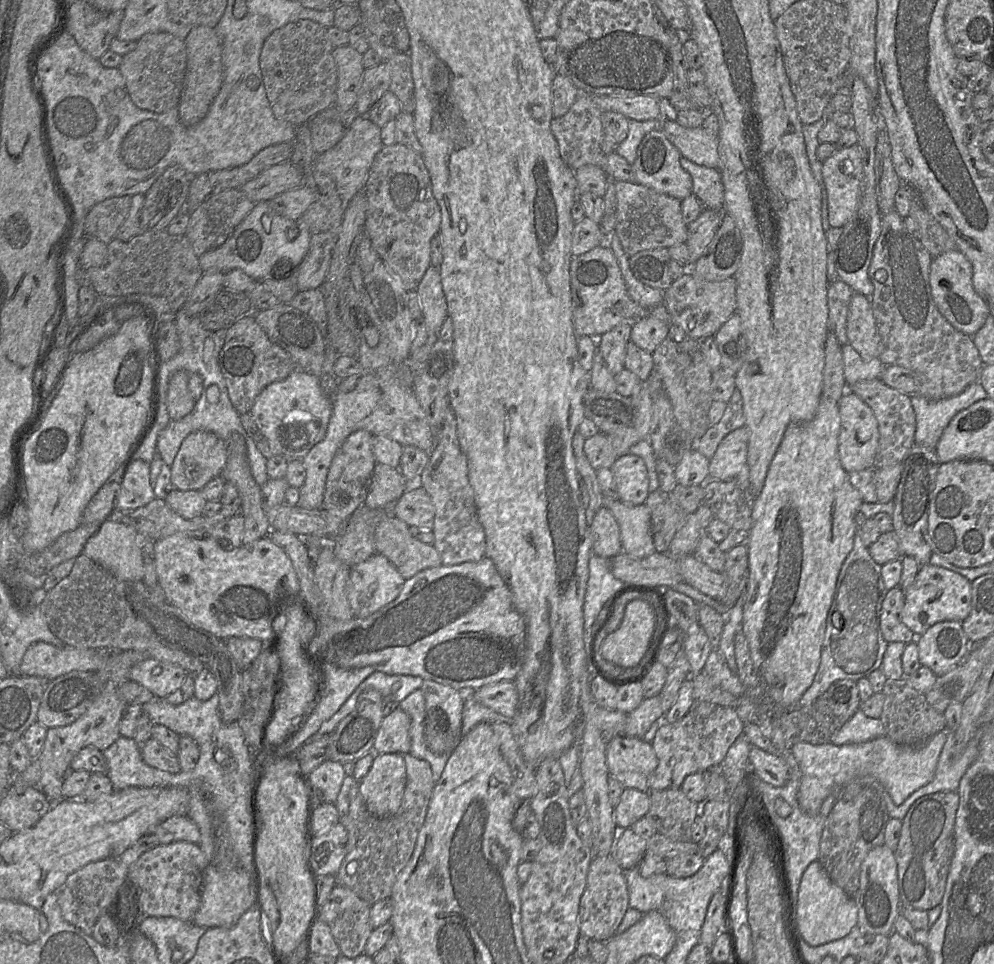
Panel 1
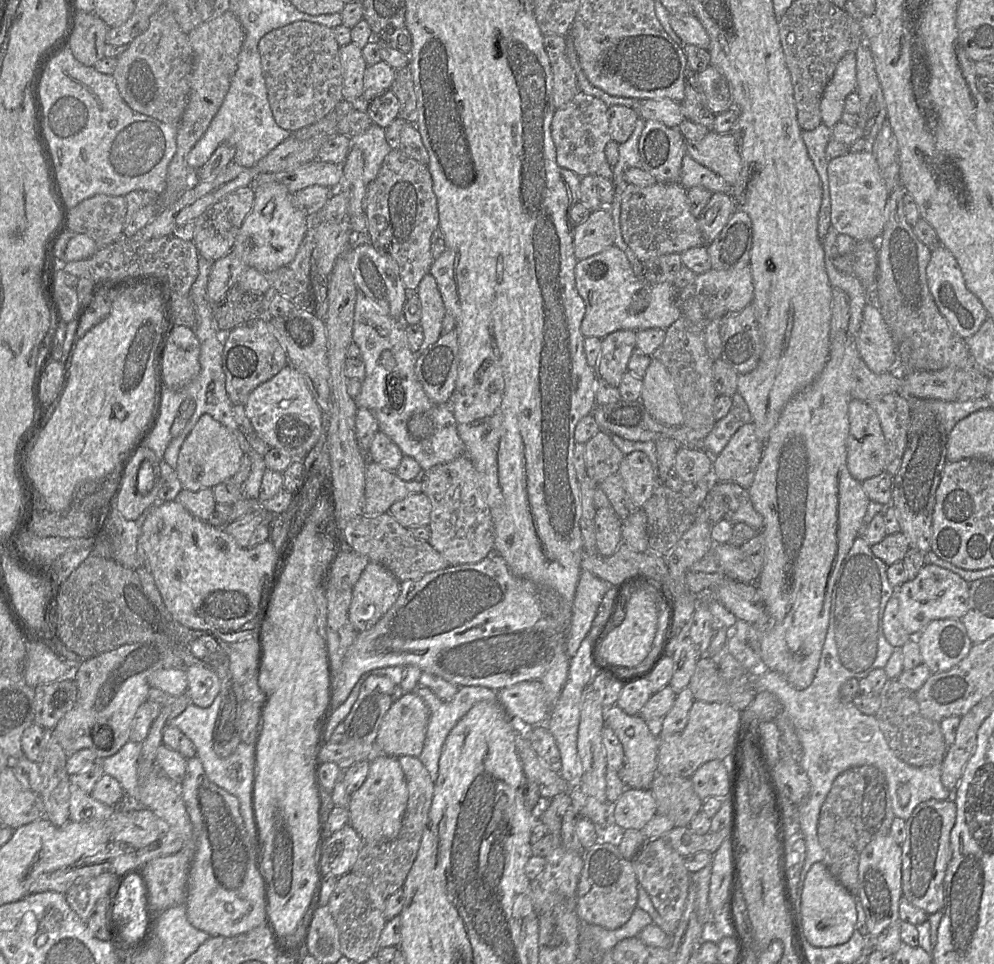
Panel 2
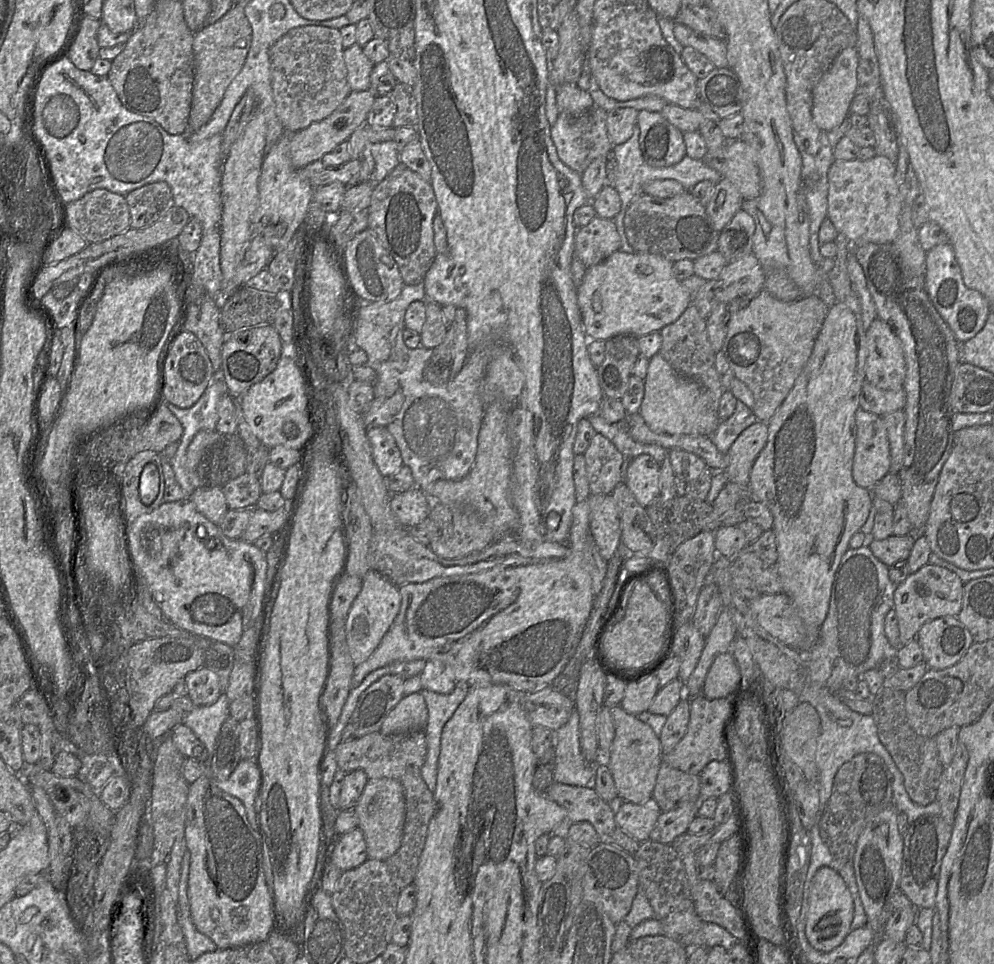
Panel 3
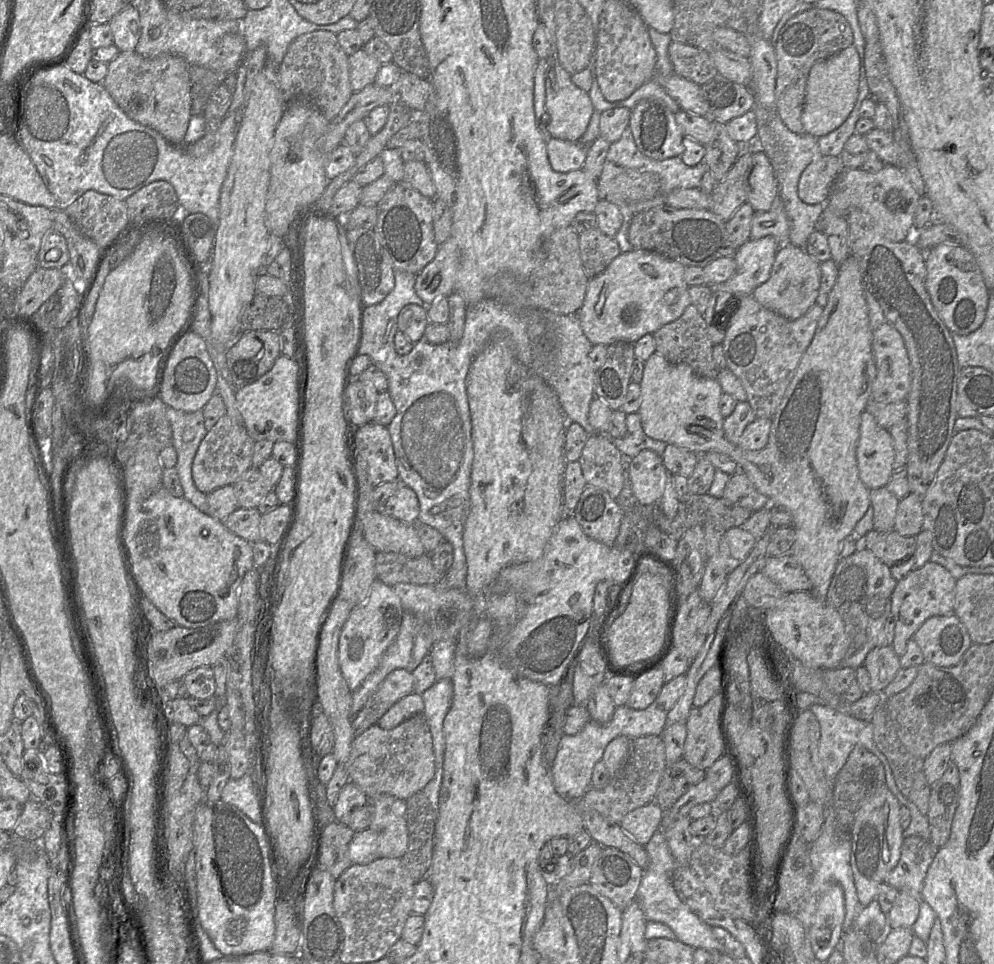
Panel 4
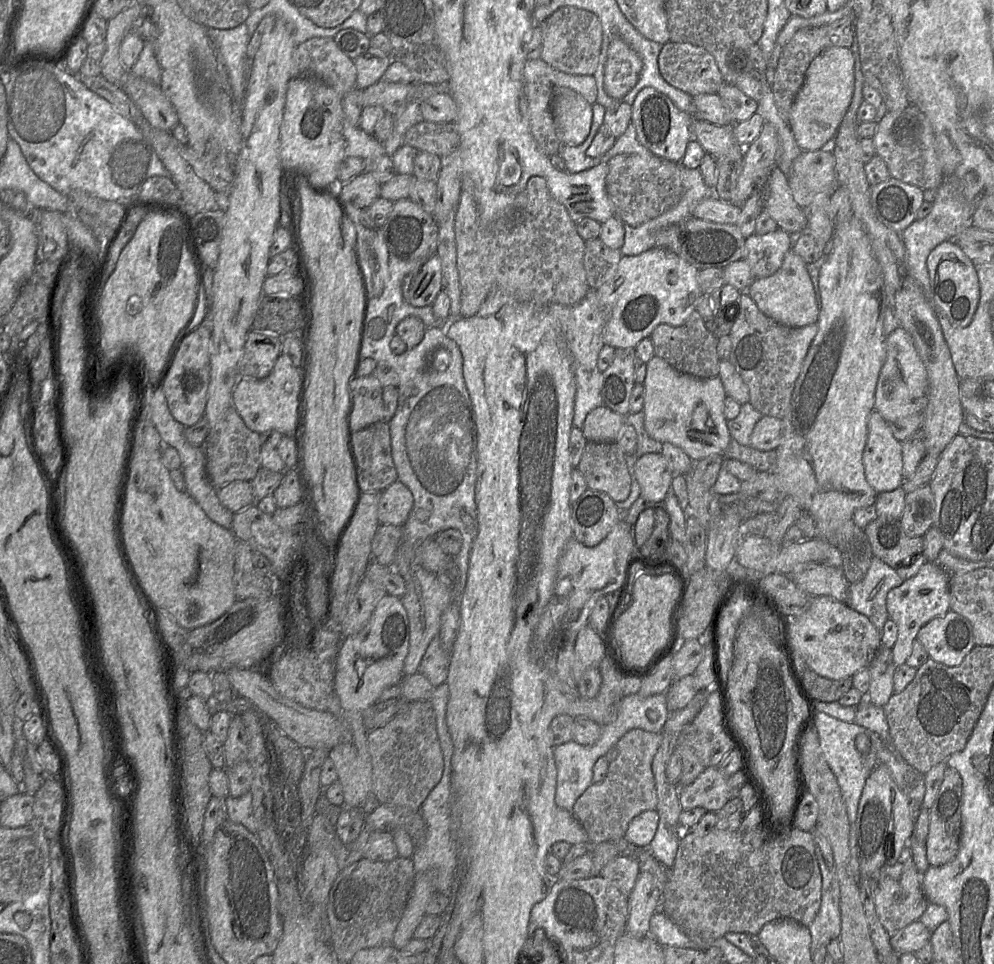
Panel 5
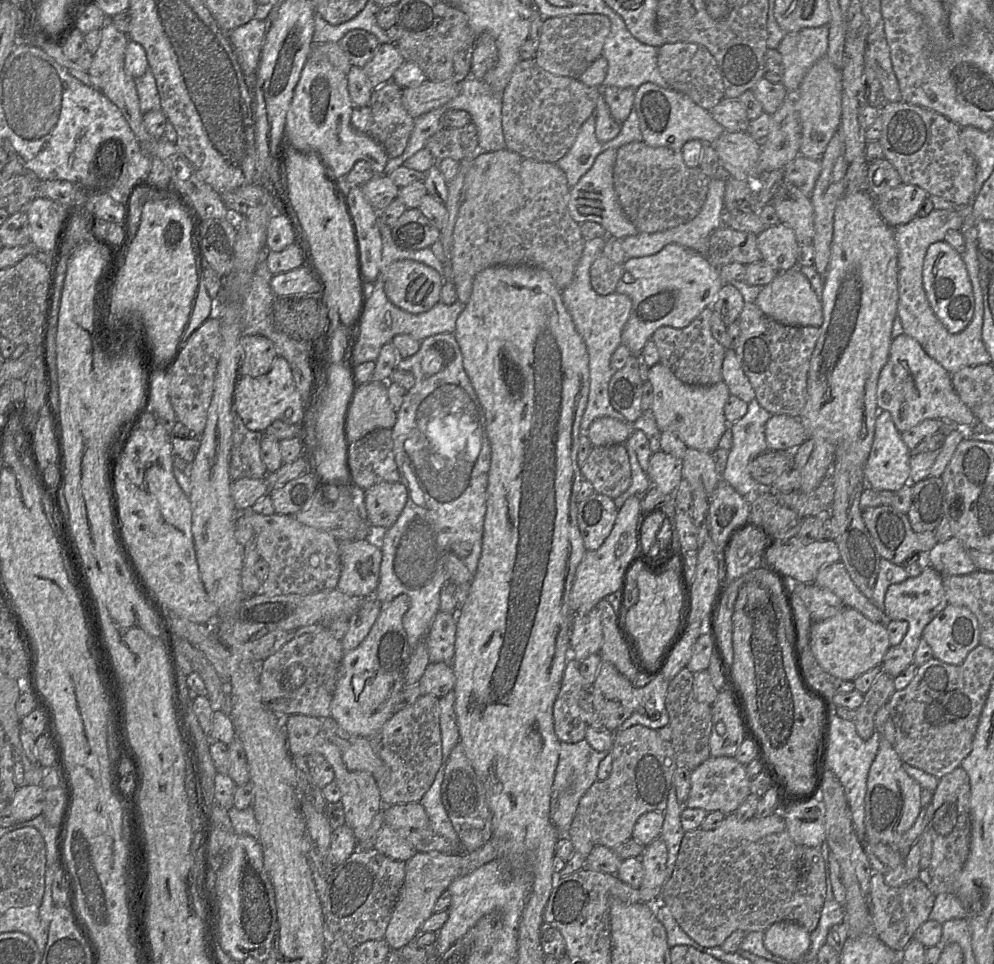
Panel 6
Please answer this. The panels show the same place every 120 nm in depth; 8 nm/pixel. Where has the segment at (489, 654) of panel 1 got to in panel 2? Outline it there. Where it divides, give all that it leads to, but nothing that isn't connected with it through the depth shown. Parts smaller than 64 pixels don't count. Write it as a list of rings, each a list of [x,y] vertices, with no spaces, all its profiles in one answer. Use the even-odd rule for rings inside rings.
[[[494,550],[479,562],[450,565],[418,579],[401,581],[396,602],[372,628],[357,633],[341,670],[330,680],[330,712],[347,699],[364,673],[389,666],[413,665],[457,687],[483,686],[496,692],[520,682],[540,680],[555,654],[565,650],[565,635],[556,627],[557,621],[542,606],[541,588],[528,579],[514,576]]]

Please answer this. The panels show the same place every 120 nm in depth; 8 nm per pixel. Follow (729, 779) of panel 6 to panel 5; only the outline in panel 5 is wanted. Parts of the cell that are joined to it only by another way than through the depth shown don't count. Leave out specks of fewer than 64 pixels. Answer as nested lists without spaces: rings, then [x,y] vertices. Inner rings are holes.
[[[716,766],[706,767],[691,784],[679,788],[682,810],[702,807],[706,811],[717,812],[730,799],[728,777]]]

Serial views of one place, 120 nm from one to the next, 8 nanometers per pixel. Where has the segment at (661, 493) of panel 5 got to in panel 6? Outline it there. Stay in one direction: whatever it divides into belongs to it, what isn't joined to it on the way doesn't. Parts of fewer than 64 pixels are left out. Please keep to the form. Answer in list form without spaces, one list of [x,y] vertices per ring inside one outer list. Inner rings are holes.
[[[653,452],[646,472],[651,486],[663,494],[675,493],[682,476],[682,459],[665,453]]]

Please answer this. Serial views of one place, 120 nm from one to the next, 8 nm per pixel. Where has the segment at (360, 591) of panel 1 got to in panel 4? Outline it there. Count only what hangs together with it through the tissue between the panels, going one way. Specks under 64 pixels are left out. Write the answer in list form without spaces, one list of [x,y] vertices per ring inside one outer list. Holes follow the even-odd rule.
[[[378,579],[372,583],[367,599],[353,606],[338,642],[339,667],[351,692],[378,666],[383,653],[399,633],[403,615],[404,608],[392,586]]]

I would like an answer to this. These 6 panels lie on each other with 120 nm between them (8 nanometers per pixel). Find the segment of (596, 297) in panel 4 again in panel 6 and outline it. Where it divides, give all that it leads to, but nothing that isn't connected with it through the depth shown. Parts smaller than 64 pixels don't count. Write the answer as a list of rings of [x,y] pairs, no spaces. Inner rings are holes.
[[[679,244],[666,245],[658,253],[651,256],[626,259],[622,266],[623,273],[615,292],[626,294],[632,300],[631,312],[621,335],[621,344],[627,346],[632,353],[641,353],[646,342],[652,338],[652,334],[659,327],[684,328],[704,308],[713,308],[717,294],[724,284],[718,273],[719,268],[711,265],[699,252]]]

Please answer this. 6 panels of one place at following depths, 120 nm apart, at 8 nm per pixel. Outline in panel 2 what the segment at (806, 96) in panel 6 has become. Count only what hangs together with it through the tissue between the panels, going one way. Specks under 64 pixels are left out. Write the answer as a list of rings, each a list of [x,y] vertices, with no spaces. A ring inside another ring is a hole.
[[[847,53],[837,64],[820,101],[821,121],[832,129],[844,112],[846,97],[856,90],[856,53]]]

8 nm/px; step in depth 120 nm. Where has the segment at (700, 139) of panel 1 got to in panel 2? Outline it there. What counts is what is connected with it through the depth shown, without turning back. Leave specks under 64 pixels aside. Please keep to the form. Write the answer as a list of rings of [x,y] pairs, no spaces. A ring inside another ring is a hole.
[[[714,130],[708,131],[701,141],[687,142],[686,150],[687,154],[696,162],[722,177],[732,188],[734,187],[740,176],[742,161],[736,146],[736,140],[733,136],[733,132],[719,134]]]

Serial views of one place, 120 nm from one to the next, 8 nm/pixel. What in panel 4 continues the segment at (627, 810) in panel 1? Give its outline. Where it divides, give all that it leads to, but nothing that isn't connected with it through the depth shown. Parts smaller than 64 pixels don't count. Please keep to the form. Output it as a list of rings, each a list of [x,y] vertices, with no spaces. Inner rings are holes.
[[[652,801],[626,814],[619,825],[638,844],[645,846],[660,828],[664,810]]]

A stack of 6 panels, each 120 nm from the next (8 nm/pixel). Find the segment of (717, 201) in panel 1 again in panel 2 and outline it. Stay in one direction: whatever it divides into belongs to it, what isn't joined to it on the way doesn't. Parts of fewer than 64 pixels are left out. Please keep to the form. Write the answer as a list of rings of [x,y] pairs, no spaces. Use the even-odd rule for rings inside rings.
[[[686,154],[682,160],[679,183],[686,189],[702,186],[711,193],[731,194],[732,187],[719,175],[696,162]]]

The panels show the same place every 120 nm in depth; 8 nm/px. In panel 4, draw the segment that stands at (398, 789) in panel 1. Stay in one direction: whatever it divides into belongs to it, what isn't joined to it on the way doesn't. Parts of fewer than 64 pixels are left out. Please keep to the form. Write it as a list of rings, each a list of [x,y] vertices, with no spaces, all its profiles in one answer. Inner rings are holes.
[[[379,795],[369,804],[373,807],[369,828],[378,837],[378,858],[401,858],[408,848],[405,800]]]

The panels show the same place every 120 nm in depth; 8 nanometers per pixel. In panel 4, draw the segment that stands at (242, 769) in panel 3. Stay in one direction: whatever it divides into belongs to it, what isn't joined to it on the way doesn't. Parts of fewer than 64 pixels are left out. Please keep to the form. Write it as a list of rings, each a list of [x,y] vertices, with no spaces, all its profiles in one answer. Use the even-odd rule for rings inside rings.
[[[247,773],[239,779],[229,779],[221,793],[221,800],[237,807],[252,822],[261,826],[256,783],[254,783],[251,773]]]

